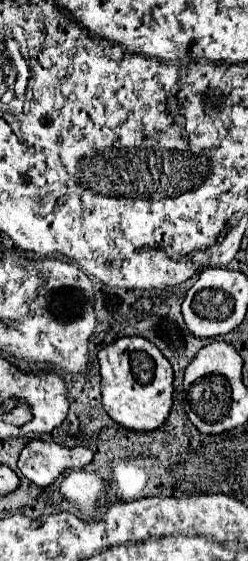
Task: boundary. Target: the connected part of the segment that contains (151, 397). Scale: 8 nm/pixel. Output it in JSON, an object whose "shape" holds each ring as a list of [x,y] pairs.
{"shape":[[[119,338],[99,350],[101,394],[105,412],[127,430],[151,432],[159,428],[173,406],[173,368],[155,344],[145,338]]]}

